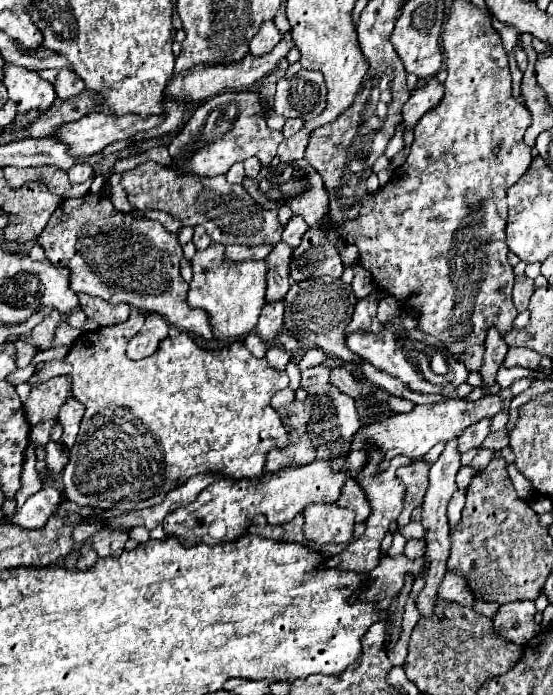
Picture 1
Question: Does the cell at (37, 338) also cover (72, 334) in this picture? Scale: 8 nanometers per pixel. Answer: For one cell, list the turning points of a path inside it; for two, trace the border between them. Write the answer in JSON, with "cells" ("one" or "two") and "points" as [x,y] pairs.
{"cells":"two","points":[[53,347],[58,326],[65,320]]}

